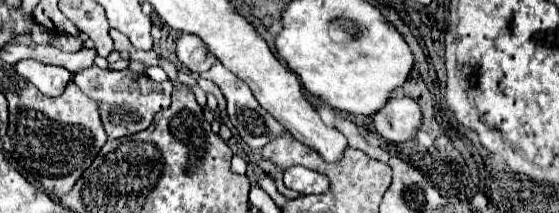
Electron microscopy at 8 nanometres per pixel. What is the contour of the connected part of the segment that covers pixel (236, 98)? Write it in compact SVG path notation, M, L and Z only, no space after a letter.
M215 62L211 66L211 70L199 74L199 76L207 80L213 80L221 88L221 92L223 92L223 96L227 100L227 116L229 116L233 128L239 132L239 136L251 148L263 148L273 138L277 138L277 134L287 134L287 130L267 110L263 110L259 106L259 102L255 100L255 96L249 90L249 86L245 86L245 82L241 82L239 78L235 78L235 74L229 74L229 70L225 70L225 66L221 66L221 62Z

